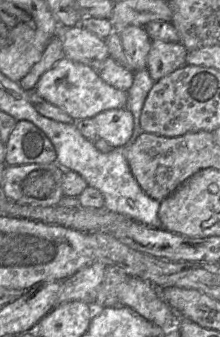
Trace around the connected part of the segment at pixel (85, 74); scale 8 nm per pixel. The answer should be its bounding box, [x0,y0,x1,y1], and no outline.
[36,57,128,123]

